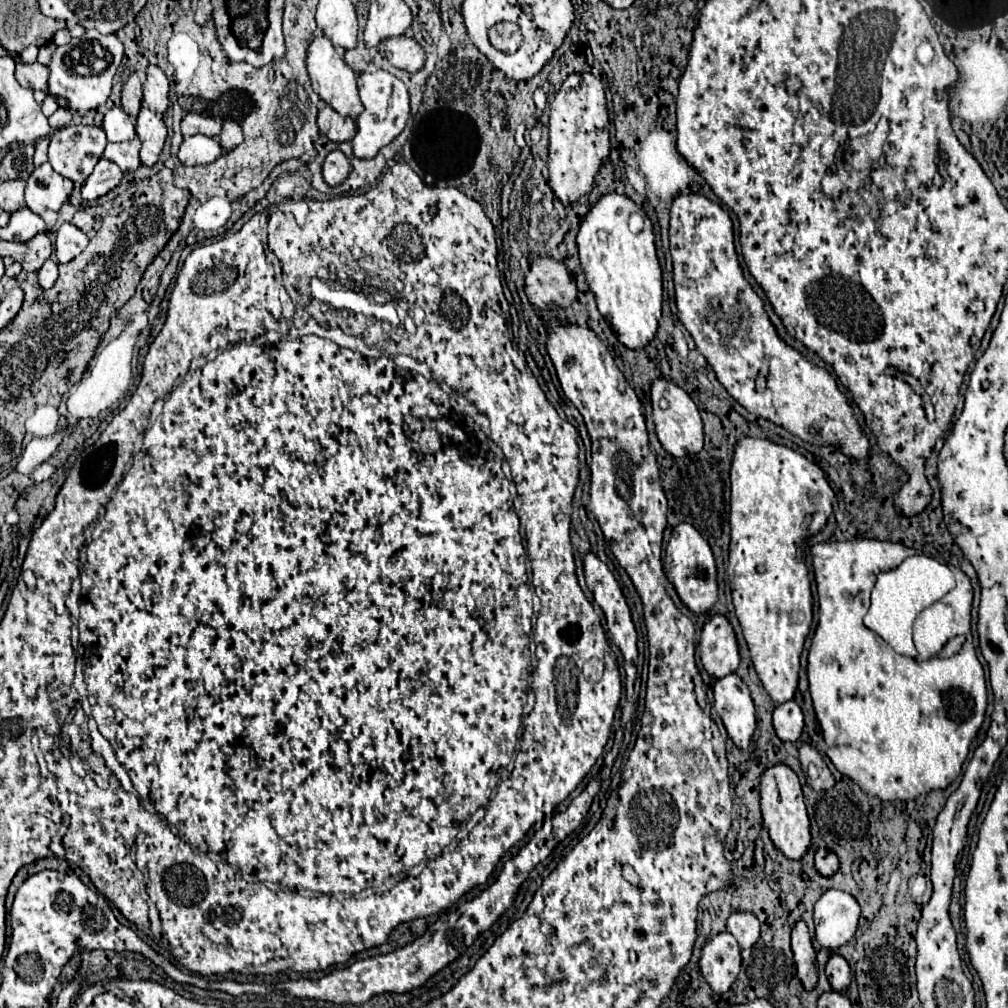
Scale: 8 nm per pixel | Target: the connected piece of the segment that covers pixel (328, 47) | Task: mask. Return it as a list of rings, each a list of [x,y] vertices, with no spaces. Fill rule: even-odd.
[[[320,31],[308,43],[306,69],[308,69],[308,77],[312,81],[312,89],[334,111],[338,111],[340,115],[354,117],[354,119],[362,113],[362,105],[360,105],[360,97],[358,97],[358,87],[356,87],[356,73],[344,63],[344,59],[336,53],[332,41],[324,33],[320,33]]]

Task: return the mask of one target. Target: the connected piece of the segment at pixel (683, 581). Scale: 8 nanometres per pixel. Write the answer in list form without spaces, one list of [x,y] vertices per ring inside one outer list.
[[[680,523],[672,529],[670,541],[666,545],[664,569],[666,569],[666,577],[670,579],[670,583],[674,585],[676,593],[678,593],[678,597],[692,613],[710,611],[710,607],[718,599],[716,561],[714,561],[714,555],[712,555],[708,541],[690,523]]]

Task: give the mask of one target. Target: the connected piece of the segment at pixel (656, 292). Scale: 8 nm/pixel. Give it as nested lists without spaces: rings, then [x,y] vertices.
[[[606,193],[590,207],[580,223],[576,243],[588,287],[596,297],[598,311],[608,319],[620,343],[630,349],[646,347],[658,329],[662,315],[662,271],[656,257],[652,223],[644,213],[644,229],[630,233],[628,217],[640,211],[632,199],[618,193]]]

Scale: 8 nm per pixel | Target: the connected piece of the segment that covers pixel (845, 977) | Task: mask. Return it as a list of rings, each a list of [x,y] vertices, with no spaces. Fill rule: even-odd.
[[[834,953],[830,959],[828,959],[828,965],[826,965],[826,977],[832,985],[832,991],[838,991],[838,993],[844,993],[852,981],[852,975],[850,975],[850,967],[846,963],[844,957],[840,957],[838,953]]]

